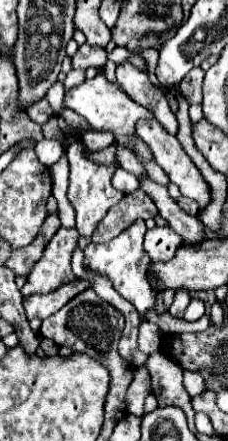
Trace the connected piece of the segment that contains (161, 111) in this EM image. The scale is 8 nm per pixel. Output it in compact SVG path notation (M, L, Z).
M124 61L116 67L116 77L118 77L118 85L132 101L138 101L138 105L150 109L154 113L154 119L158 119L168 133L172 135L178 133L178 121L168 107L166 95L162 93L162 89L158 89L158 85L150 81L146 71Z

